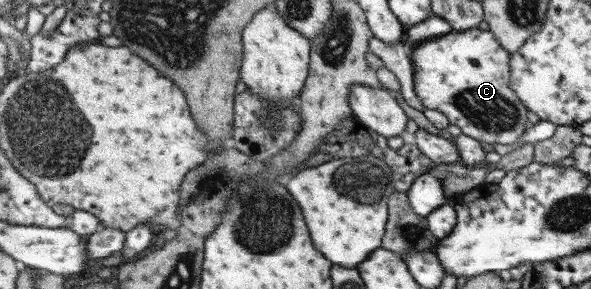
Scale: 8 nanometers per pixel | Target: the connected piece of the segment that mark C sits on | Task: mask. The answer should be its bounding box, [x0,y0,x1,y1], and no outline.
[413,28,526,145]

